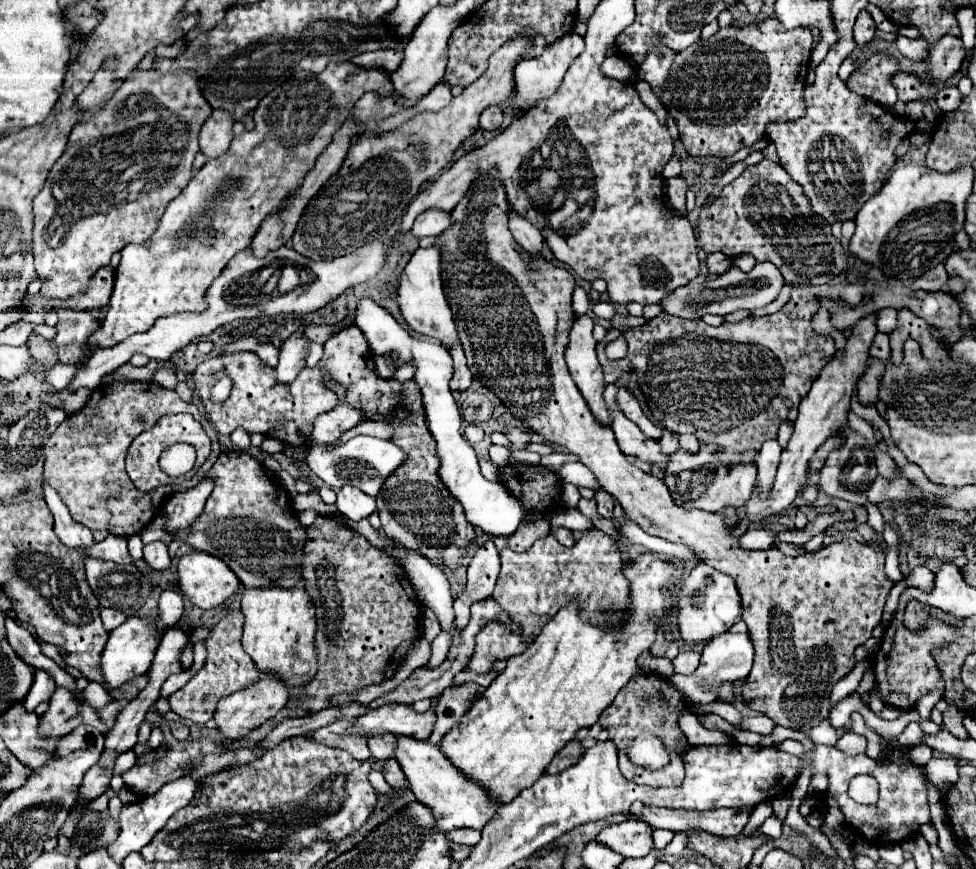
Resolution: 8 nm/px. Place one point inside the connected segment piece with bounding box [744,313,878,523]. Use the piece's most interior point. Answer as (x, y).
(824, 412)

